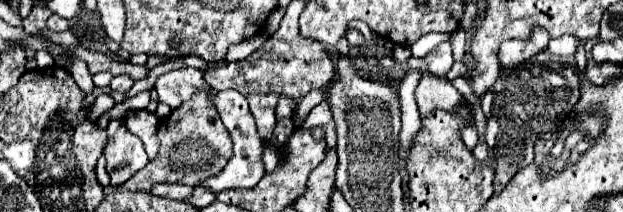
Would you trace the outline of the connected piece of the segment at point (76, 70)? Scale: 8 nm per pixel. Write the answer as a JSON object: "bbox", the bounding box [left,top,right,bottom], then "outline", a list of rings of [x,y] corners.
{"bbox":[68,60,94,94],"outline":[[[74,60],[70,66],[68,66],[68,72],[72,72],[72,78],[76,80],[76,84],[80,84],[80,90],[90,94],[94,90],[94,82],[92,82],[92,76],[86,68],[86,64],[82,60]]]}

